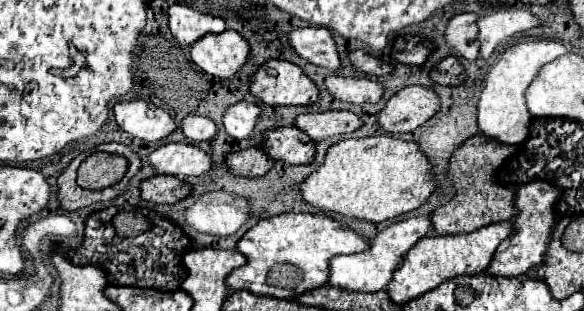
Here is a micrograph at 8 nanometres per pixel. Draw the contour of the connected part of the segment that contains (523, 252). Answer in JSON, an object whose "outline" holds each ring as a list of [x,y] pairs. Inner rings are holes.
{"outline":[[[532,181],[528,185],[518,187],[516,201],[514,201],[518,207],[518,215],[512,219],[514,233],[500,243],[486,273],[504,275],[504,277],[518,277],[518,275],[524,275],[524,273],[534,271],[544,265],[546,249],[548,249],[550,237],[552,237],[554,225],[558,223],[558,215],[556,215],[558,199],[560,199],[558,187],[554,187],[546,181]]]}

